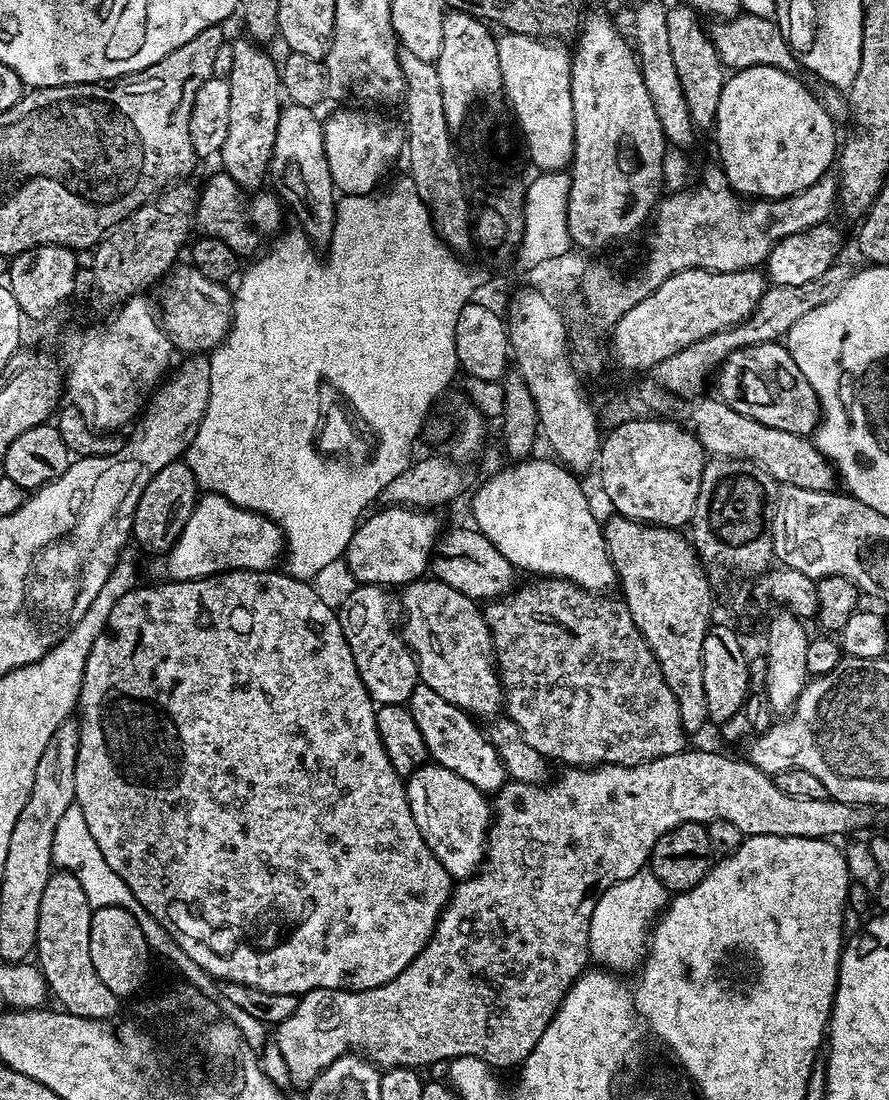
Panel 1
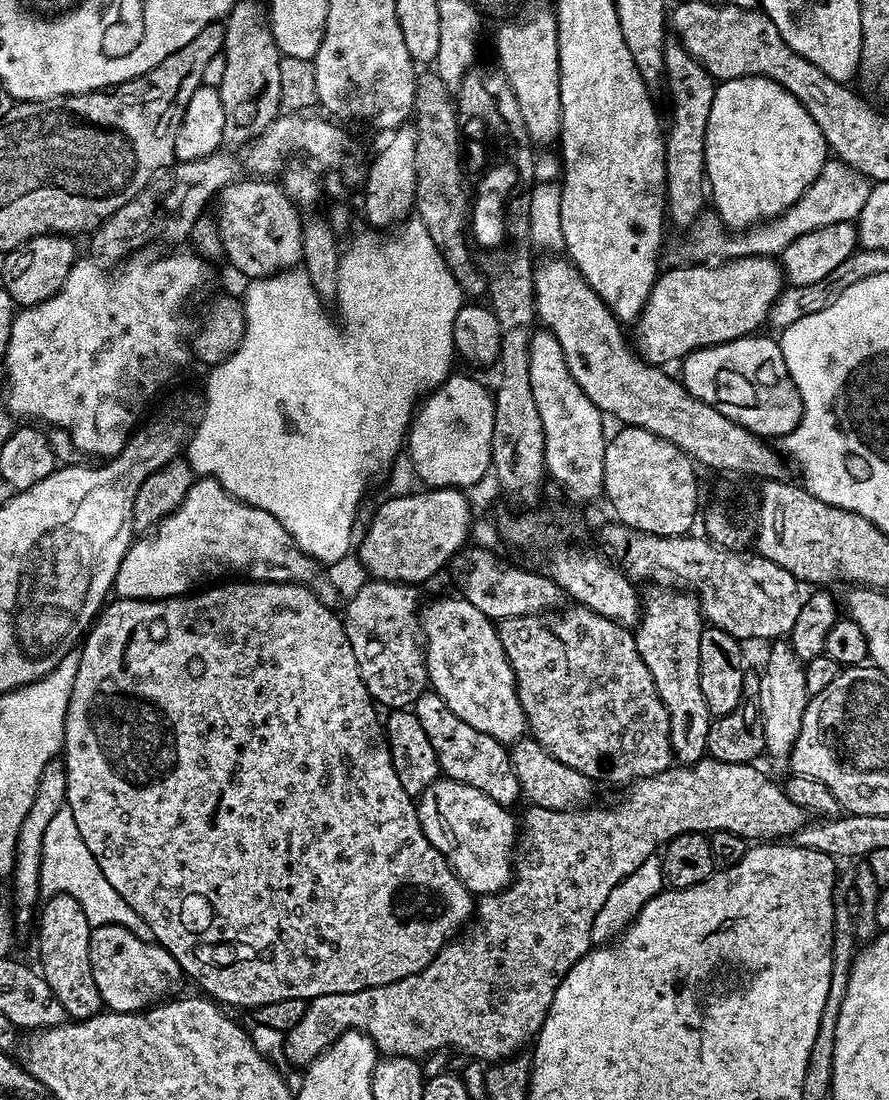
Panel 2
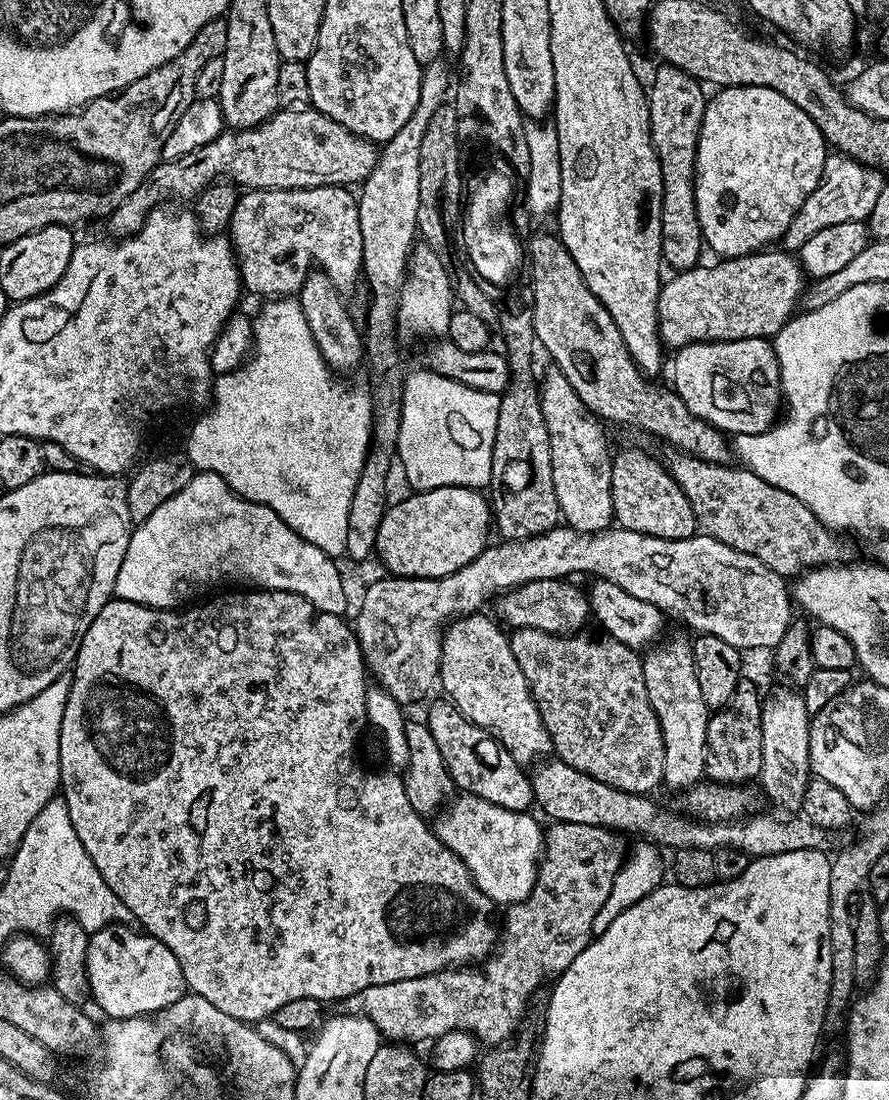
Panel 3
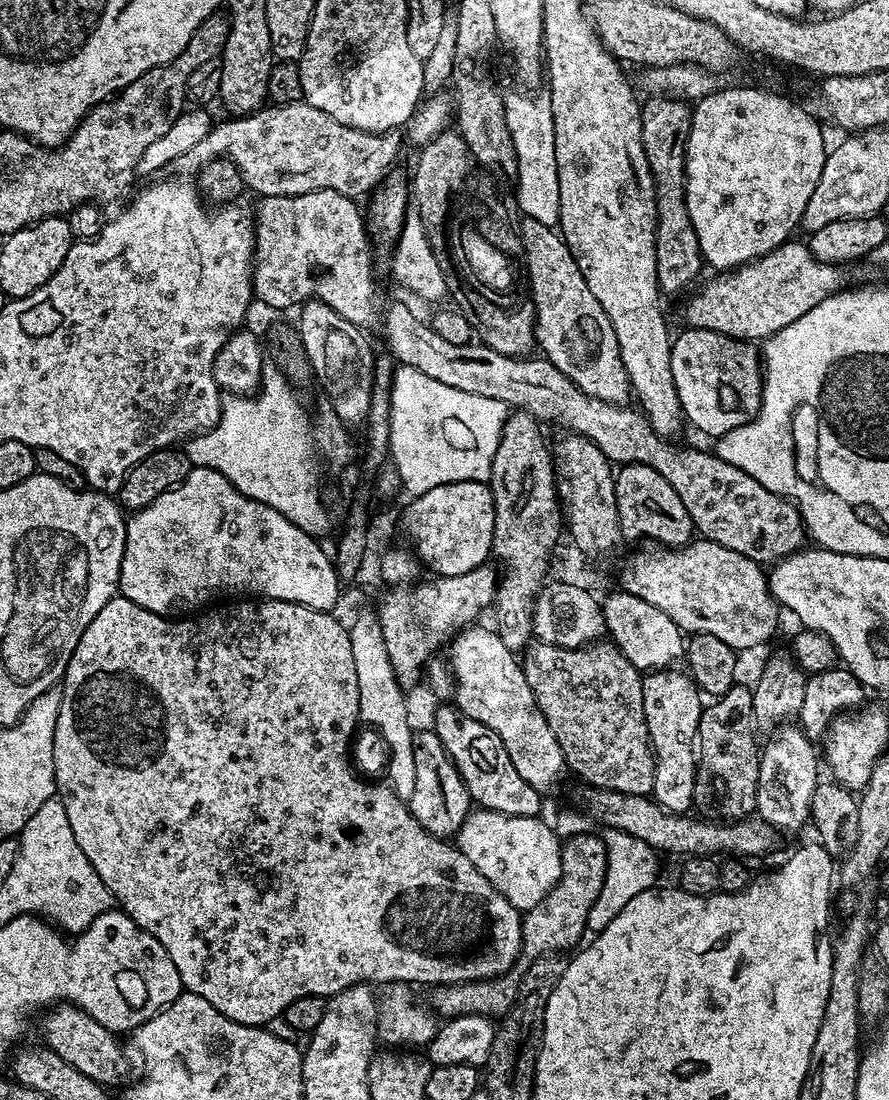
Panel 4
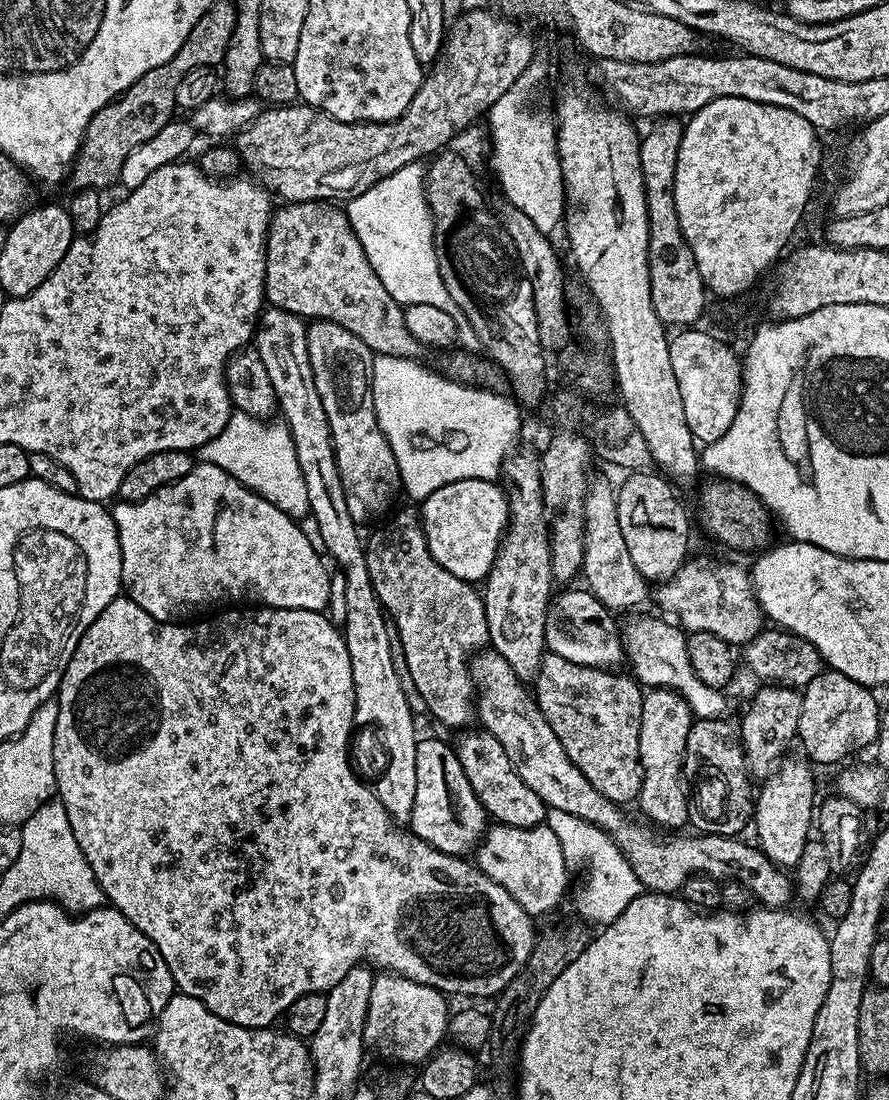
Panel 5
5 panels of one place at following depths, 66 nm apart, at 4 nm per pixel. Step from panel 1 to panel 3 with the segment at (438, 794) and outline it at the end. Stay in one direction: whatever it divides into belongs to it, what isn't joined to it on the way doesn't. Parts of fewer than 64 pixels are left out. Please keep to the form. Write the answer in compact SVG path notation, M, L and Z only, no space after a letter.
M462 794L455 797L439 815L440 820L434 824L434 831L447 848L454 850L454 854L462 858L478 890L482 890L482 894L486 894L493 905L511 906L525 900L536 885L536 869L540 867L542 859L545 829L540 828L539 822L532 815L530 812L506 810L476 795Z

